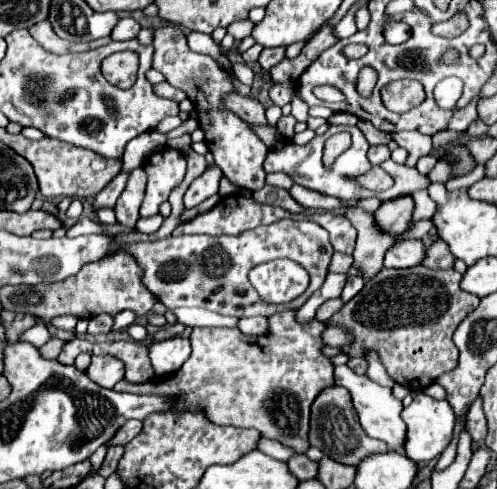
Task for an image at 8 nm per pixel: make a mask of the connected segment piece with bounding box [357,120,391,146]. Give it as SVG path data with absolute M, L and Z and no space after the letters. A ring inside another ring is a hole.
M359 120L359 122L357 122L357 128L365 134L365 138L367 138L367 142L369 142L371 146L379 146L379 144L389 144L389 142L391 142L391 136L385 134L385 132L381 132L381 130L377 130L371 122Z

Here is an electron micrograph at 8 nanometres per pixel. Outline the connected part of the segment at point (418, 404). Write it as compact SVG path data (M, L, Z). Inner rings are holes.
M417 392L413 396L413 402L407 408L403 408L403 420L407 424L407 442L403 446L403 452L409 458L413 458L415 462L433 460L453 440L455 416L453 416L453 410L451 410L447 400L435 400L431 396L427 396L425 392Z

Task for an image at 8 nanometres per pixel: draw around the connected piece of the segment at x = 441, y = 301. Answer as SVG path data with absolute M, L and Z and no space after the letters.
M425 266L387 270L383 268L365 288L351 298L331 322L347 326L355 338L379 352L389 376L409 388L423 390L437 380L437 376L457 366L459 350L451 336L459 322L471 314L479 298L461 290L461 274L455 270L431 270Z

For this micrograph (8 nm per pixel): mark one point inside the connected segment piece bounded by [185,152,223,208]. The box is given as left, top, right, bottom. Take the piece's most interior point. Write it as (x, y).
(207, 184)

